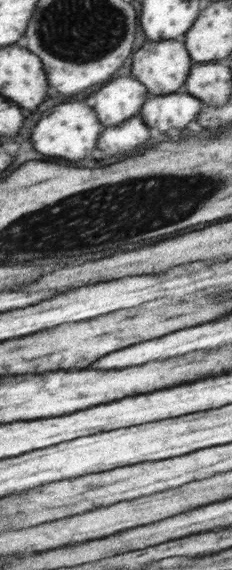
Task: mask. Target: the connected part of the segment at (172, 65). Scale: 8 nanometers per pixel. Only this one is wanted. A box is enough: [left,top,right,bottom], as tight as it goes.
[131,39,194,94]

